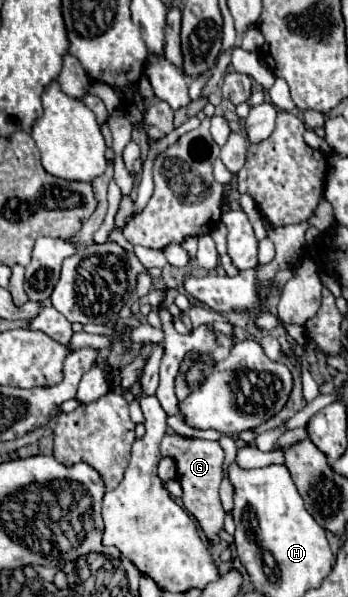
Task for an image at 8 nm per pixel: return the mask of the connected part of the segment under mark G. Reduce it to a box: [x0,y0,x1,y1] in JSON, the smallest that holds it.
[161,435,225,543]

